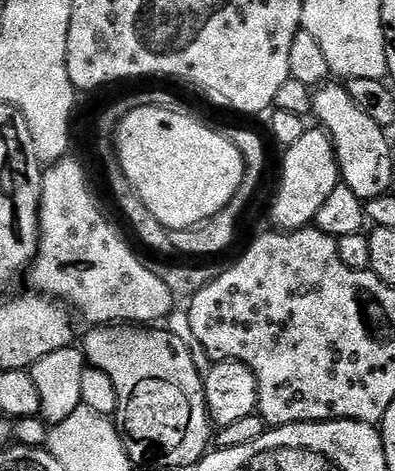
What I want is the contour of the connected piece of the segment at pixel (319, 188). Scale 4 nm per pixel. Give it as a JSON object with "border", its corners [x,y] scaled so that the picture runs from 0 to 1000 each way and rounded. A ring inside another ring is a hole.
{"border":[[[782,270],[780,280],[716,325],[719,359],[709,365],[709,410],[689,433],[689,467],[701,486],[722,493],[782,482],[797,469],[805,446],[815,446],[815,429],[825,429],[853,391],[863,389],[841,295],[828,280],[797,270]]]}

